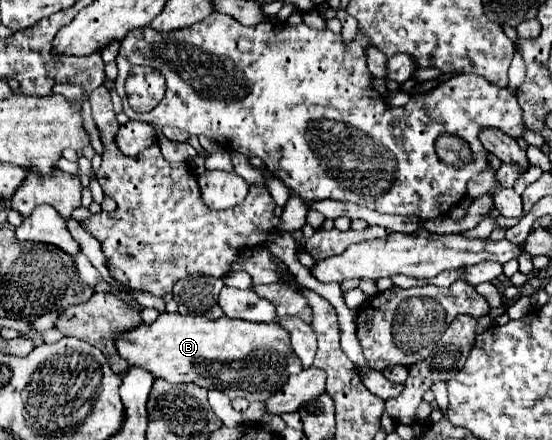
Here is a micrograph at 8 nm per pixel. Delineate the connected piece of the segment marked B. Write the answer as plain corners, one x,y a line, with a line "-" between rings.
161,313
159,319
151,325
139,325
137,329
121,335
117,339
119,355
129,361
131,365
139,365
151,371
155,377
161,377
169,383
197,383
205,389
219,389
227,397
243,397
249,403
265,401
275,391
279,391
279,379
287,379
293,373
299,373
303,367
299,357
291,349
291,341
287,331
279,329
277,321
271,323
251,323
243,319
221,317
209,321
207,317
193,317
193,315
179,315
179,313

